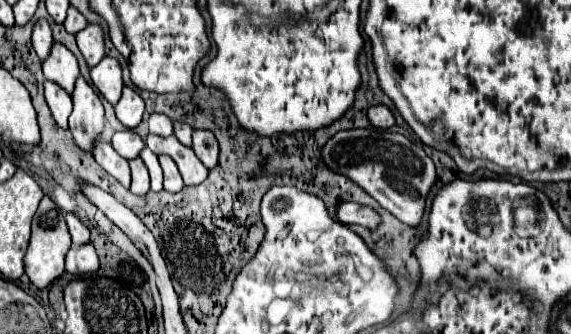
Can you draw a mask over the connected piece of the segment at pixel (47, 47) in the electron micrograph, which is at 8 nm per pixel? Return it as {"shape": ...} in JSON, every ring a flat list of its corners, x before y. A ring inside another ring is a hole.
{"shape":[[39,19,33,27,33,49,37,51,39,59,45,61,49,57,49,51,51,51,51,45,53,45,53,35,51,35,51,27,45,19]]}

